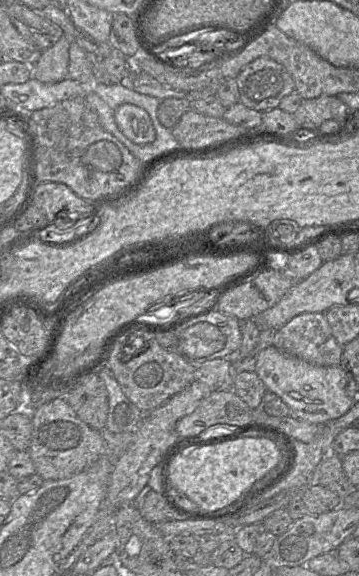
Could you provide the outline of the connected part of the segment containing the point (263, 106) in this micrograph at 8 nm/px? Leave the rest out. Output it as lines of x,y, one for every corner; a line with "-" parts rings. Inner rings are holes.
269,57
248,63
236,80
239,102
259,112
277,108
283,97
295,91
295,82
287,69

